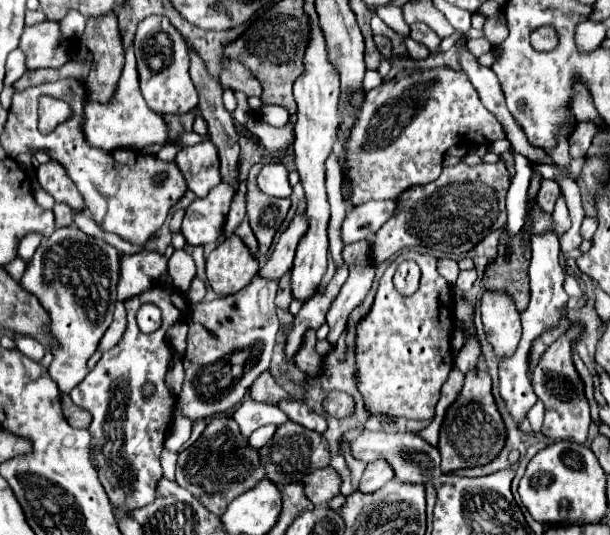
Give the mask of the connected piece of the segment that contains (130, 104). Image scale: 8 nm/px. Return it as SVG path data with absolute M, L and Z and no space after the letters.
M133 43L130 45L130 50L126 52L126 62L128 62L128 58L130 58L132 64L124 66L118 88L116 88L114 96L110 98L110 102L106 102L106 104L94 102L94 100L86 102L86 108L84 108L84 114L86 114L84 134L86 134L86 142L90 146L104 148L104 150L136 146L138 150L144 150L144 148L154 146L154 144L162 146L168 140L168 124L166 124L164 116L148 108L146 100L142 98L142 92L138 88L138 70L136 70Z

